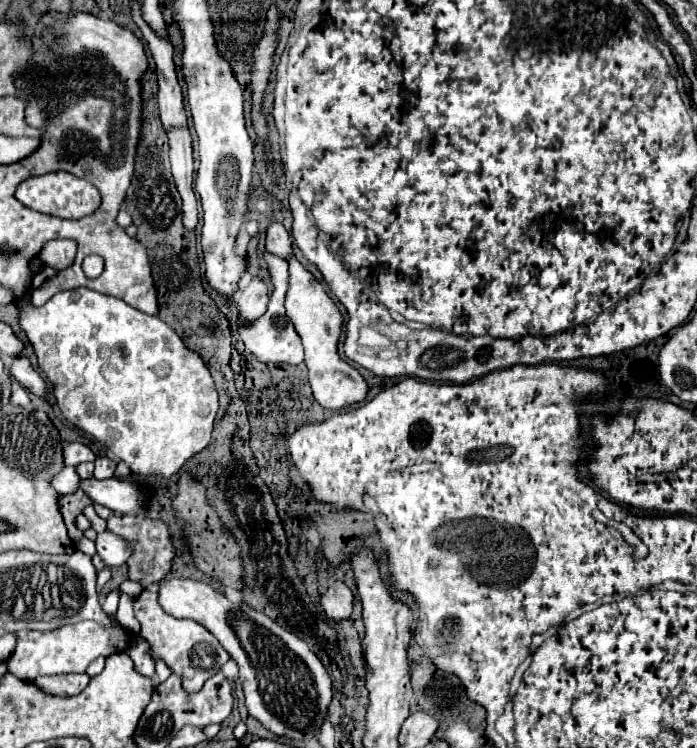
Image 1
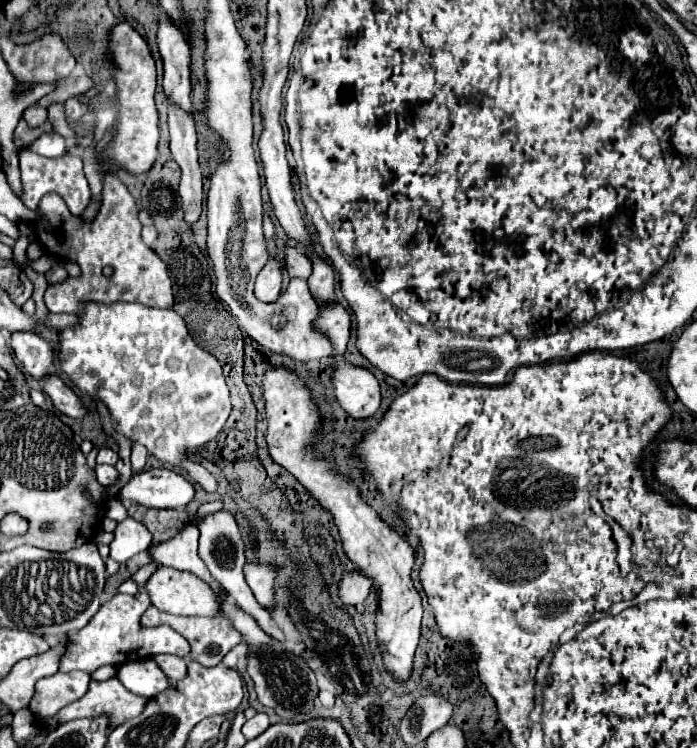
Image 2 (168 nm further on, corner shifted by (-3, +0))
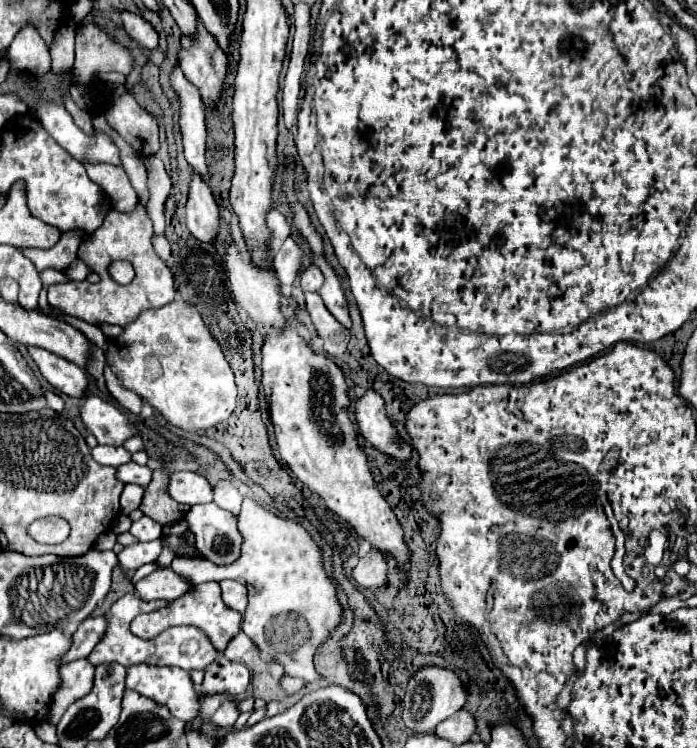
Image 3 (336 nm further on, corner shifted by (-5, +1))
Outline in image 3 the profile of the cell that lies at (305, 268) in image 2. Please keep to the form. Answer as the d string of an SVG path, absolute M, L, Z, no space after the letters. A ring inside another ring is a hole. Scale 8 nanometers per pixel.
M309 265L307 269L303 269L303 273L299 277L299 283L301 283L303 291L317 291L323 283L323 275L315 265Z

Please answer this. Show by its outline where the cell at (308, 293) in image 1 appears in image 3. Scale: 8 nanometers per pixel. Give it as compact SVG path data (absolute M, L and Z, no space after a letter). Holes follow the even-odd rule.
M367 389L357 399L355 417L357 417L359 433L375 449L379 449L381 453L387 453L399 461L407 461L411 457L411 453L413 453L411 445L403 447L403 441L397 437L395 427L391 425L391 421L385 415L385 401L377 391Z

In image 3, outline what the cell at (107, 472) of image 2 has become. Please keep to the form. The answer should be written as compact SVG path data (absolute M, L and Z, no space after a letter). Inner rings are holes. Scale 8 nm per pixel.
M129 461L129 463L117 467L115 477L121 483L137 483L141 487L147 487L149 485L149 479L151 479L151 469L149 467L141 467L141 465Z

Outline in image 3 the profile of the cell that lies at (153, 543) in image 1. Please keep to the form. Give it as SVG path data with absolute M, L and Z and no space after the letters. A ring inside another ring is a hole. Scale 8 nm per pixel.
M157 471L151 479L151 483L145 489L143 501L141 501L141 511L143 515L151 517L153 521L157 521L159 525L169 525L169 523L179 523L183 521L185 513L189 511L189 507L169 499L169 495L165 495L165 475L169 475L171 471Z

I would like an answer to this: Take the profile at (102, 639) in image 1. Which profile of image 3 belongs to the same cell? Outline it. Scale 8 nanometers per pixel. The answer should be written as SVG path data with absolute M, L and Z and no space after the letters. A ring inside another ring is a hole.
M123 595L119 601L111 605L109 613L105 615L107 631L97 643L97 647L91 651L87 661L93 665L115 661L121 663L123 667L129 667L133 663L149 663L149 665L175 665L185 671L205 669L217 657L217 651L213 649L209 639L205 639L205 635L201 635L201 631L197 631L195 627L171 627L151 641L139 639L129 631L129 623L133 621L133 617L147 613L151 609L161 609L165 605L167 605L165 601L143 601L137 595Z

